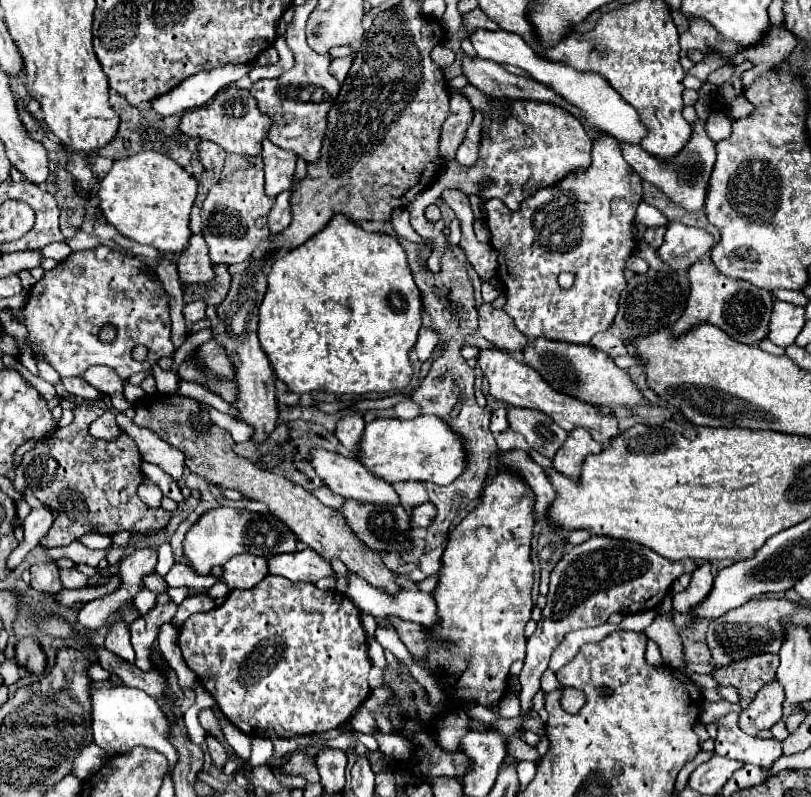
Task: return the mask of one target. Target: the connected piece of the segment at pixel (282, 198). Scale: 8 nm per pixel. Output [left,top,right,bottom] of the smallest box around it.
[269,190,291,234]

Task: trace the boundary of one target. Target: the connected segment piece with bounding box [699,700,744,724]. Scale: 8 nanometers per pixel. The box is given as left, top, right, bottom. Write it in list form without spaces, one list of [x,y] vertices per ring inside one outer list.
[[[717,700],[717,702],[703,702],[701,706],[701,714],[699,714],[699,720],[703,724],[709,724],[713,720],[717,720],[719,716],[725,716],[725,714],[736,711],[741,713],[744,709],[739,704],[729,704],[725,700]]]

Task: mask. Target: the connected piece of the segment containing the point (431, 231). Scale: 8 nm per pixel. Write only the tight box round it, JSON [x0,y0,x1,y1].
[407,96,593,272]

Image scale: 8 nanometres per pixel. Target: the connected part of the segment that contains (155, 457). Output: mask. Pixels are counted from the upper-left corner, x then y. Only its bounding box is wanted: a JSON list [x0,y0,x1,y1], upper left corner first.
[115,414,183,480]

